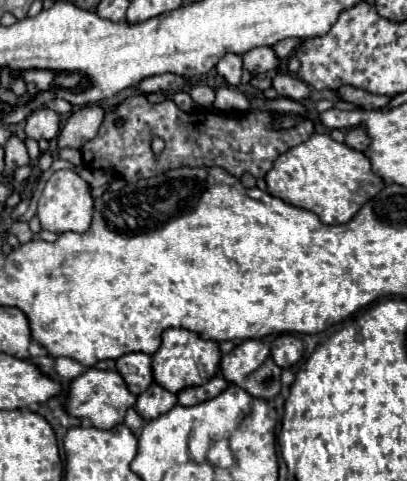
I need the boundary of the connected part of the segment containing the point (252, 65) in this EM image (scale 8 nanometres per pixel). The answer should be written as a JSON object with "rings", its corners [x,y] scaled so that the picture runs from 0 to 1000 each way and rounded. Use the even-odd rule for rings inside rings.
{"rings":[[[661,96],[622,100],[597,112],[597,141],[612,146],[622,158],[651,154],[651,150],[681,141],[681,133],[686,133],[686,121],[671,112],[671,104]]]}

